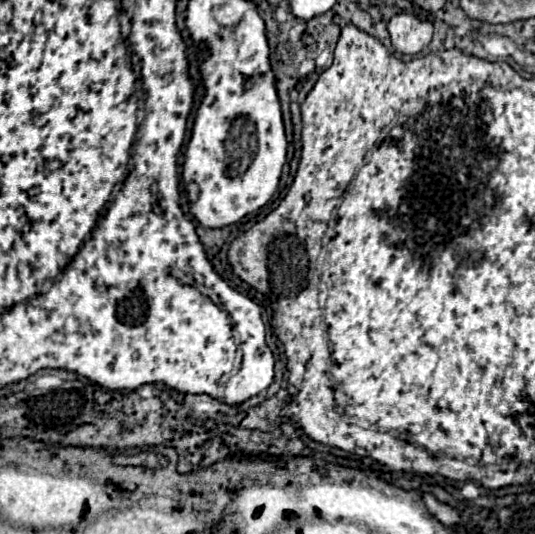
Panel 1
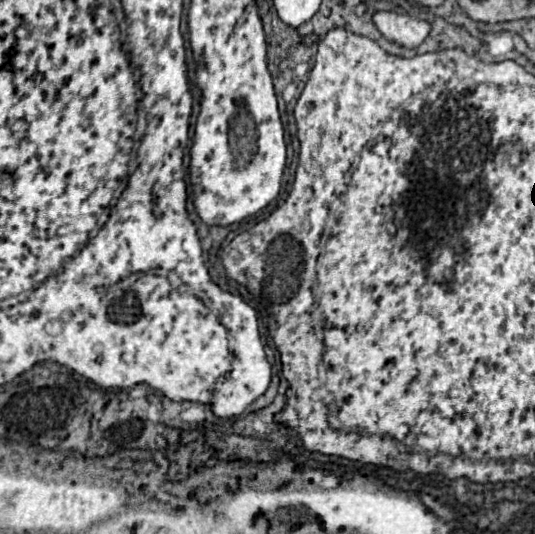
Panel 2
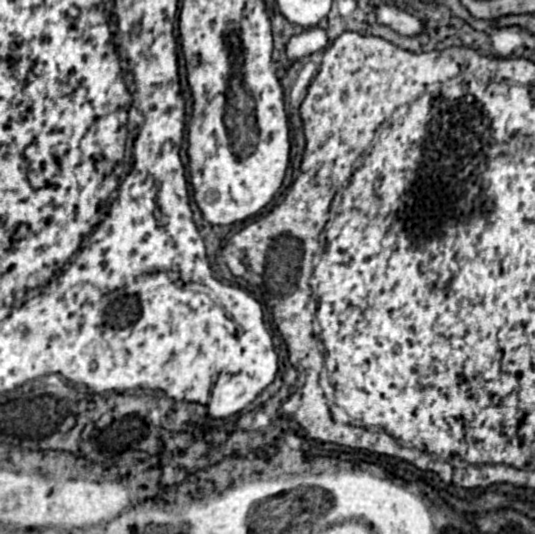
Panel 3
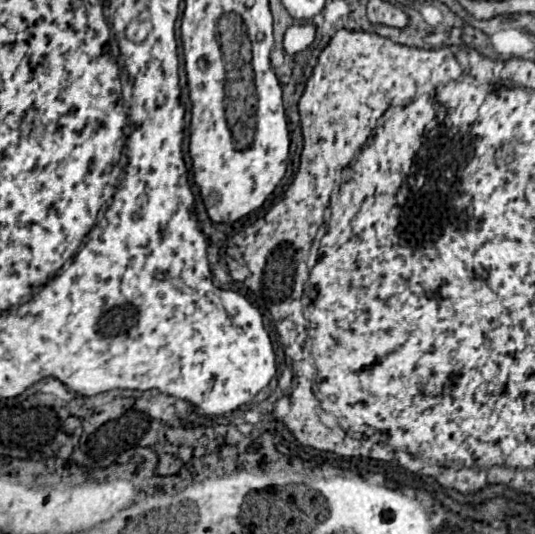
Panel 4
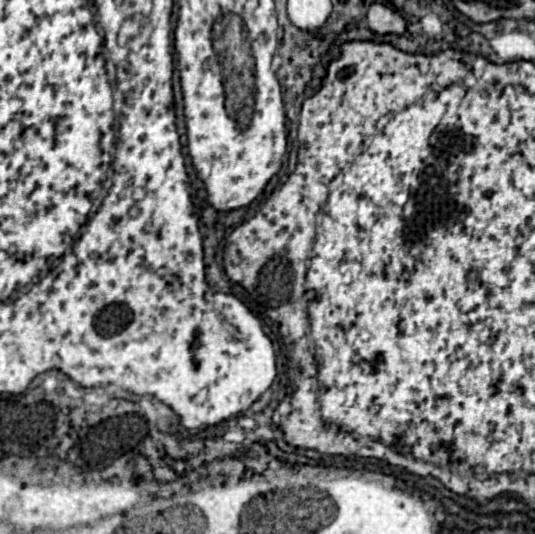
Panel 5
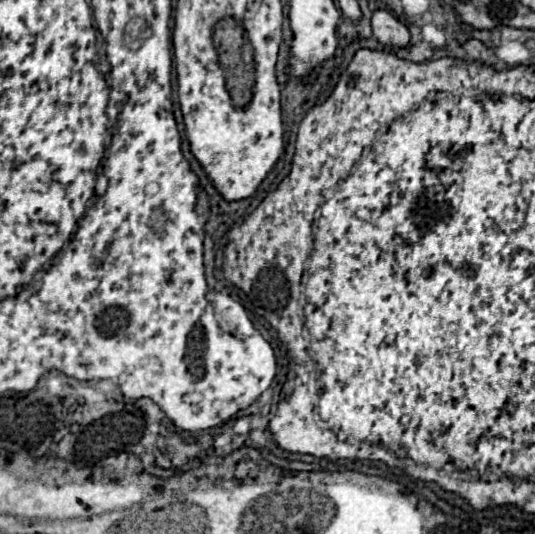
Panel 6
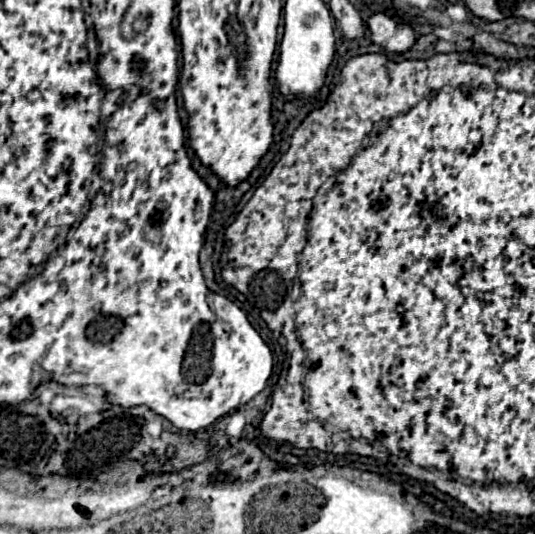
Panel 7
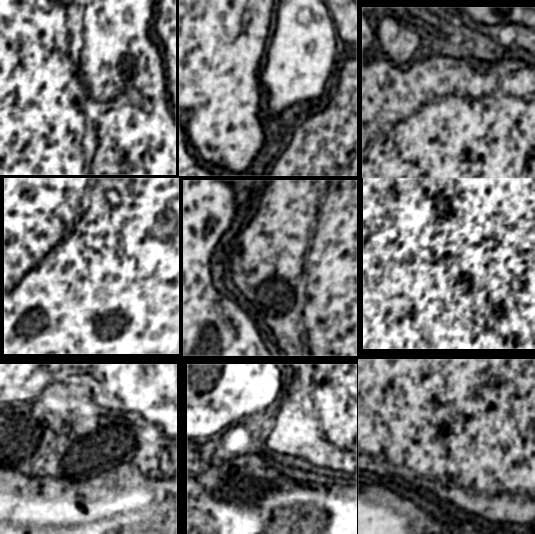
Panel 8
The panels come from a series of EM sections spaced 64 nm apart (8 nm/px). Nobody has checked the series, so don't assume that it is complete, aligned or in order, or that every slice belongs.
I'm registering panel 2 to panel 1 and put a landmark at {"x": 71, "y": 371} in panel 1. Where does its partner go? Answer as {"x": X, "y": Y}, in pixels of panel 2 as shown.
{"x": 64, "y": 363}

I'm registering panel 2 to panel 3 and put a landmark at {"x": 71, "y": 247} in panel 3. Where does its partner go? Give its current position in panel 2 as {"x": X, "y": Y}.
{"x": 66, "y": 249}

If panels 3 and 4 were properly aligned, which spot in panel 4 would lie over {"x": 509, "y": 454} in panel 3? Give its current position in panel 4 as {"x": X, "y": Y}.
{"x": 511, "y": 452}

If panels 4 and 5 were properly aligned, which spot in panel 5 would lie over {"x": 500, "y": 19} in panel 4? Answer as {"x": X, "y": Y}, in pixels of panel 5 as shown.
{"x": 496, "y": 23}

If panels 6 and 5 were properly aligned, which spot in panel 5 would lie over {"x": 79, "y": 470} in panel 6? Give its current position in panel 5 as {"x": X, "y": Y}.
{"x": 78, "y": 475}

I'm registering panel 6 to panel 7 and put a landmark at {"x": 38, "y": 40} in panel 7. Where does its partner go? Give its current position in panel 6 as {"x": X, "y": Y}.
{"x": 42, "y": 45}

